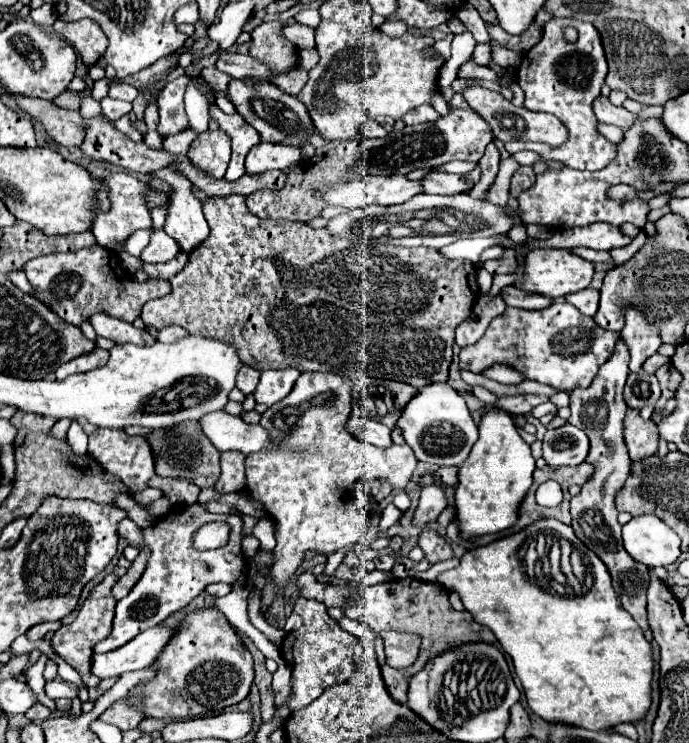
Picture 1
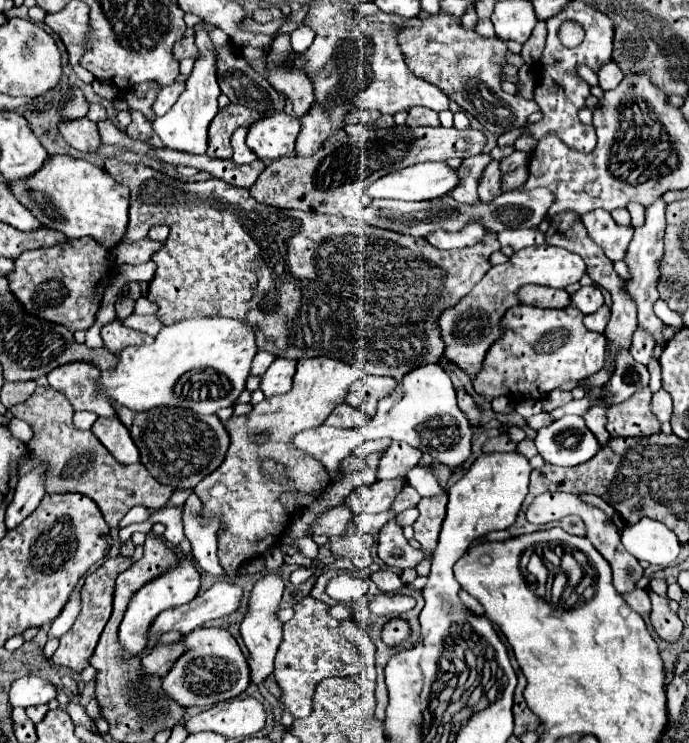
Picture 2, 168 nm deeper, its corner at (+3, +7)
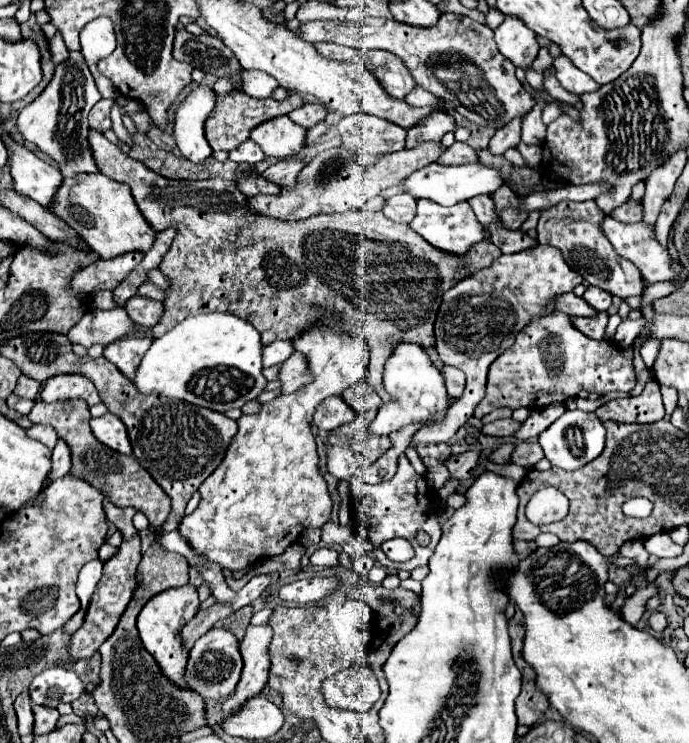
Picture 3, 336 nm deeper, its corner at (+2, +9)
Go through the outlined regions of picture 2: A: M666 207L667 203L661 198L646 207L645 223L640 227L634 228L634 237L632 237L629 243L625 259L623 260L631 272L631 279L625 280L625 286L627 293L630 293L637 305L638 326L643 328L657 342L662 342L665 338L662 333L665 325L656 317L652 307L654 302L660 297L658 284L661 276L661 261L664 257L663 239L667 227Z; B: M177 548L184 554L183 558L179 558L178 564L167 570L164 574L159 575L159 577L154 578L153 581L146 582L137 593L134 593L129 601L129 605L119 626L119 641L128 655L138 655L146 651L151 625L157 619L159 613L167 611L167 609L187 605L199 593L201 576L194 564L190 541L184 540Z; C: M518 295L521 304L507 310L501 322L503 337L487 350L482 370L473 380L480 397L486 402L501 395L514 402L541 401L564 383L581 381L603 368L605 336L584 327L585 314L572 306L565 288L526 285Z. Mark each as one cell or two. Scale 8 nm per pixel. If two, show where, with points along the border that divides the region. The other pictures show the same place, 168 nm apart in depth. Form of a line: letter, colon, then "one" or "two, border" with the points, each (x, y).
A: one
B: one
C: two, border (521, 304), (549, 308), (571, 306)

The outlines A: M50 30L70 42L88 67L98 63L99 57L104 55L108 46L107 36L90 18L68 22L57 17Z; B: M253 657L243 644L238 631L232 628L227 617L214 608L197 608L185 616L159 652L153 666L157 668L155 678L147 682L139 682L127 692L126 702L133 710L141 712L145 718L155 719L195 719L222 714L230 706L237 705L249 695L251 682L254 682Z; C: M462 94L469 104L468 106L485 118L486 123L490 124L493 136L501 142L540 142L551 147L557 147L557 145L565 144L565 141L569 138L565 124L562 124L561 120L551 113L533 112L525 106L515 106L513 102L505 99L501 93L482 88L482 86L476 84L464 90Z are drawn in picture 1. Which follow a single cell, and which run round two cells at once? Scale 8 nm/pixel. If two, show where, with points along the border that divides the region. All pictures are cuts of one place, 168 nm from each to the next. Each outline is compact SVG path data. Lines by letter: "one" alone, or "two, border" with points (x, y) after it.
A: one
B: one
C: one

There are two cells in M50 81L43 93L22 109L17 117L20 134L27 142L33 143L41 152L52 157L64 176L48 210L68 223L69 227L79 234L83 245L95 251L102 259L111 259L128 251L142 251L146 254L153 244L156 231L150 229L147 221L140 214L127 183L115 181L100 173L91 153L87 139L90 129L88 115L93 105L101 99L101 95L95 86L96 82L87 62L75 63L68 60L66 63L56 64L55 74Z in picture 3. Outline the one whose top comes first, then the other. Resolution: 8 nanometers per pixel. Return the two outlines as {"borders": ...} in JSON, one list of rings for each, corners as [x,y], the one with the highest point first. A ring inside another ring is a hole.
{"borders":[[[[68,60],[56,64],[55,74],[50,81],[43,93],[19,112],[17,125],[20,134],[27,142],[52,157],[64,177],[99,172],[87,137],[90,129],[88,115],[101,95],[87,62]]],[[[100,172],[64,177],[48,210],[68,223],[79,234],[83,245],[102,259],[111,259],[128,251],[146,254],[157,234],[140,214],[127,183],[115,181]]]]}

